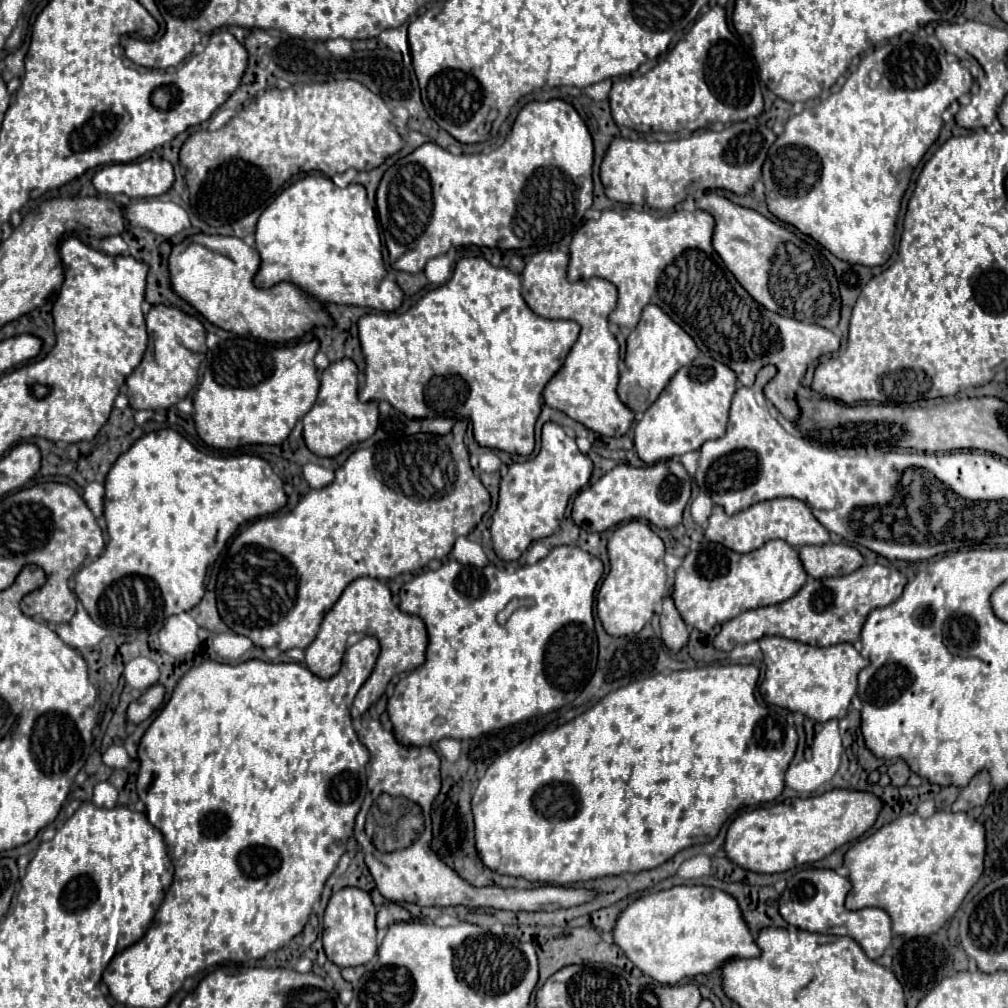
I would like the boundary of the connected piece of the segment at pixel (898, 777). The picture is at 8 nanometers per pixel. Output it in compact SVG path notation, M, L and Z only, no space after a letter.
M901 760L899 764L895 764L893 766L893 770L891 770L891 782L895 784L895 786L903 786L905 782L907 782L907 778L909 778L909 766Z

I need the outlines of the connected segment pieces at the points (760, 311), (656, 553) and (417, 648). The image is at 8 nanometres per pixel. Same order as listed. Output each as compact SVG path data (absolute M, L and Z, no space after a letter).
M623 208L619 212L605 210L597 220L587 220L573 236L569 247L568 280L575 282L579 278L591 278L599 276L609 282L613 282L619 290L619 302L617 310L611 312L609 322L625 328L635 328L641 316L641 310L647 304L657 304L663 308L673 320L693 336L699 350L715 360L721 360L727 364L743 386L753 386L755 374L765 364L777 366L777 382L769 382L765 386L765 396L771 400L771 404L791 422L797 422L801 416L801 408L795 400L795 394L799 390L799 380L805 376L811 362L815 362L823 354L831 354L839 350L839 336L827 328L821 328L817 324L805 324L793 318L779 316L767 308L763 308L759 302L755 302L743 286L737 284L737 280L731 276L727 280L727 272L723 268L721 258L711 246L715 220L709 212L695 210L679 210L671 218L653 218L647 212L639 212L633 208Z
M631 520L621 524L607 544L611 572L603 580L597 594L597 616L611 636L629 636L637 634L653 616L655 604L667 592L667 574L665 574L665 546L663 540L649 528L649 524Z
M357 578L353 580L341 598L335 602L335 606L325 614L321 630L317 638L311 642L311 646L305 650L305 664L307 668L317 674L319 678L325 678L325 664L331 658L341 658L341 654L347 648L347 638L351 634L371 634L381 644L381 654L377 660L377 666L369 680L361 686L361 690L355 696L351 716L353 720L359 720L385 692L389 680L395 676L395 672L413 670L419 668L425 662L425 650L429 644L427 630L421 618L405 614L399 610L397 604L393 604L391 590L375 578Z

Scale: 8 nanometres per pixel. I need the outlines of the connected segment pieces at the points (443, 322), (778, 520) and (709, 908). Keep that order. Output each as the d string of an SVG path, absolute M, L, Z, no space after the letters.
M463 258L457 262L455 272L451 280L431 292L427 292L415 306L411 306L405 314L371 312L359 320L359 340L367 362L367 382L365 388L359 392L361 402L369 400L385 400L395 410L405 414L407 418L467 418L473 422L473 436L479 442L479 446L493 448L493 450L505 450L509 454L521 454L529 456L535 448L535 436L533 428L543 408L543 390L547 382L561 370L567 352L575 344L579 336L579 324L573 320L547 320L537 316L523 300L521 296L521 276L507 270L507 268L495 268L485 258Z
M775 498L775 500L757 502L733 516L727 516L721 506L715 506L713 514L709 516L709 524L705 528L705 538L723 544L739 554L747 554L761 548L767 540L773 538L781 538L795 548L805 544L827 544L829 532L817 522L817 518L811 514L811 508L805 502L797 498Z
M673 886L635 900L621 912L613 930L613 940L643 974L649 974L661 984L679 984L683 978L709 974L733 958L761 956L761 948L757 946L737 900L731 894L711 886Z

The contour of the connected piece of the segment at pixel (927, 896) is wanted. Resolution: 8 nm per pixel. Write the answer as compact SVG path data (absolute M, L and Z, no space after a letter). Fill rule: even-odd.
M941 810L931 818L921 818L919 814L901 816L879 828L875 834L859 840L845 854L845 866L849 868L849 880L853 884L845 906L849 910L867 906L883 908L893 920L893 932L901 936L915 938L935 934L957 912L971 886L981 878L985 850L985 828L977 820L971 820L965 812Z

